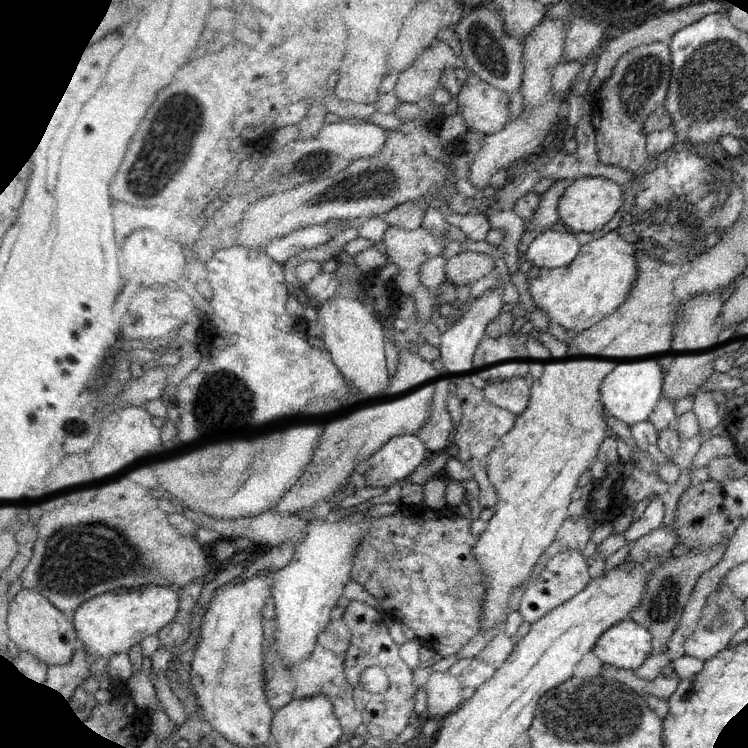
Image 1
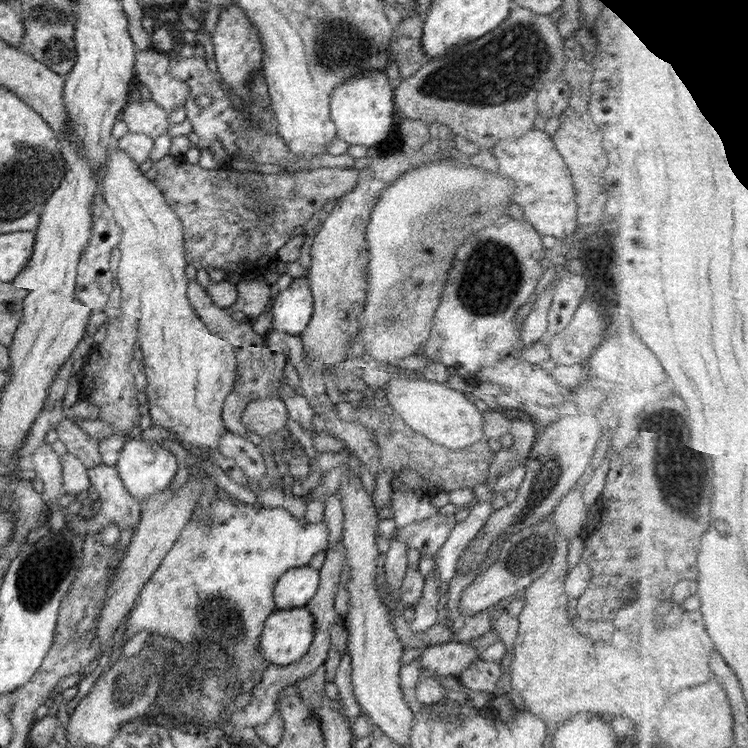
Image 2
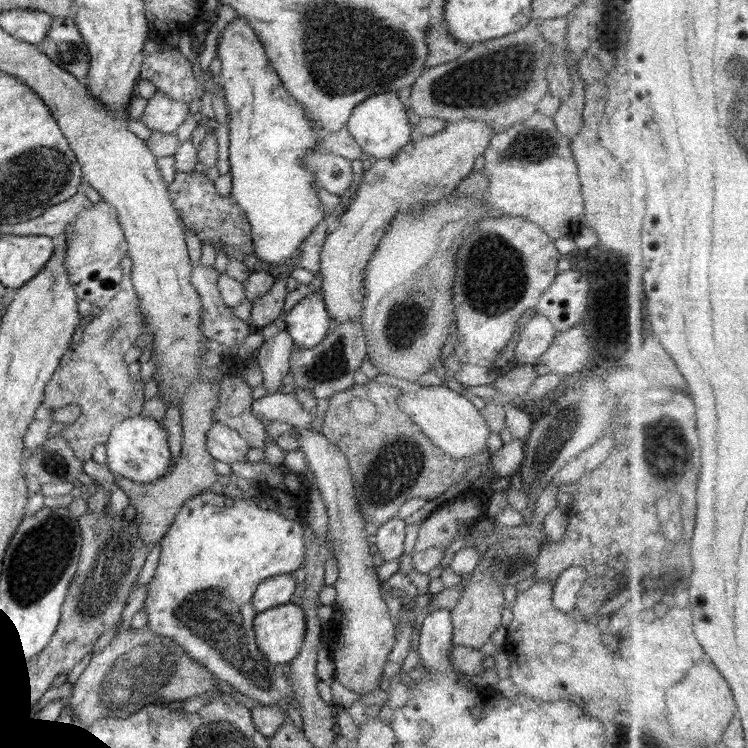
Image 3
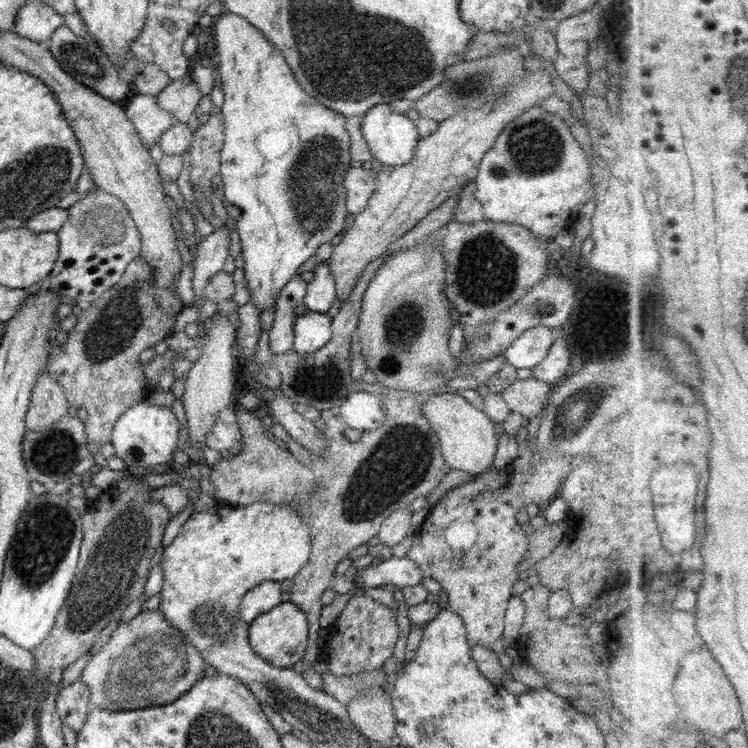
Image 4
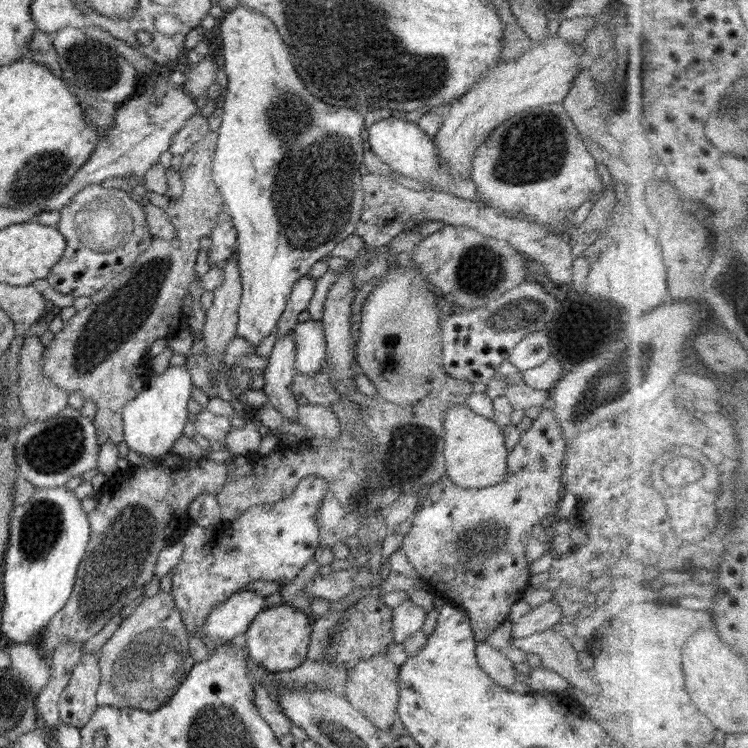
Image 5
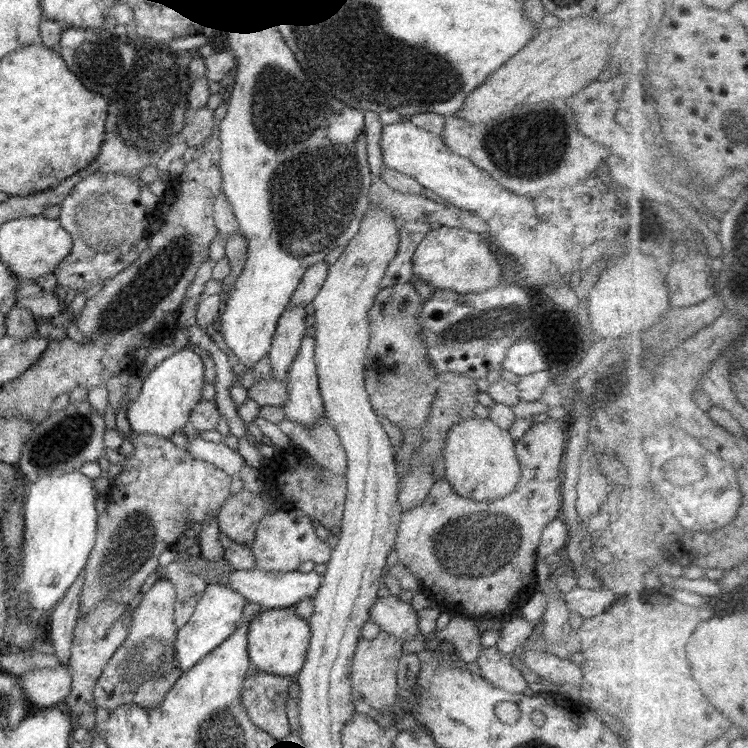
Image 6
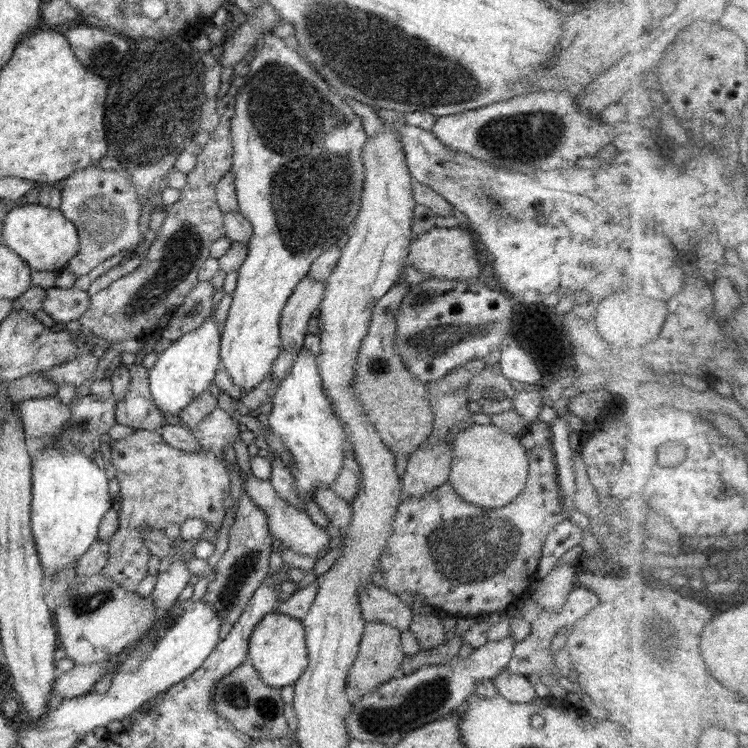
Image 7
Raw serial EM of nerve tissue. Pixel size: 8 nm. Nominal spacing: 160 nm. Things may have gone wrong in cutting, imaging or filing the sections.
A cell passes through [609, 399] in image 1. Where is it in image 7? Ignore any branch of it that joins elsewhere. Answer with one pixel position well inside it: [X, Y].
[181, 373]

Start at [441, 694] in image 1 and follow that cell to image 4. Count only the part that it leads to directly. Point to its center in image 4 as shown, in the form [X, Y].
[181, 98]

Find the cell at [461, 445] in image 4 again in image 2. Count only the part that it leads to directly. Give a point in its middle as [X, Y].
[447, 417]

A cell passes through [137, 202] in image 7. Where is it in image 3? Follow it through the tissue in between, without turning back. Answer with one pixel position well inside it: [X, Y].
[96, 244]

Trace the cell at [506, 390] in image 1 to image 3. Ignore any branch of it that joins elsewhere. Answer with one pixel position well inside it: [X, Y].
[272, 408]

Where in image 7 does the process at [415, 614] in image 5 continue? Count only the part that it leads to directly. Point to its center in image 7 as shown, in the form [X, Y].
[378, 605]

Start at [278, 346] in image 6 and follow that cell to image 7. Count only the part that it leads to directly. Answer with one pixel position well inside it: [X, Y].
[307, 297]

